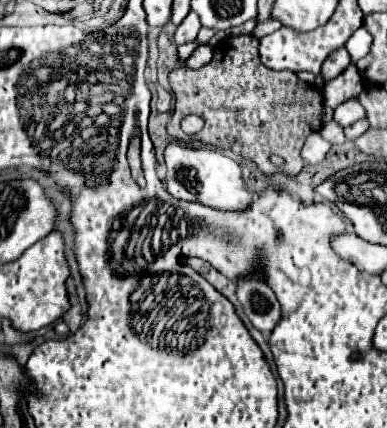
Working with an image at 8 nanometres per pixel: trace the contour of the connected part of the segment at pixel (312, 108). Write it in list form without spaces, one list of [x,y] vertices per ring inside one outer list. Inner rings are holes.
[[[231,36],[219,42],[215,48],[213,60],[199,68],[191,70],[187,66],[181,66],[169,74],[169,84],[175,92],[175,112],[167,124],[167,132],[171,138],[183,140],[183,142],[201,142],[203,146],[215,146],[225,148],[231,152],[241,154],[247,160],[253,160],[265,174],[273,172],[285,172],[289,176],[297,176],[303,168],[301,160],[301,148],[305,144],[305,138],[321,128],[321,114],[323,114],[323,96],[315,86],[309,86],[297,78],[297,74],[285,70],[275,72],[261,64],[259,60],[259,40],[255,36]],[[187,114],[197,114],[205,120],[205,126],[201,132],[187,136],[181,130],[181,120]],[[271,156],[279,156],[285,160],[281,168],[271,164]]]

